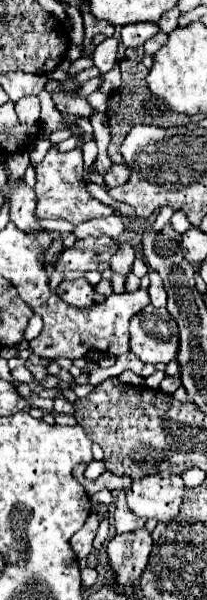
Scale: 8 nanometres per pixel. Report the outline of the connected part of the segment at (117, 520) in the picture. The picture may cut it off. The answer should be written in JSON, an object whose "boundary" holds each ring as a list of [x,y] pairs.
{"boundary":[[[119,491],[117,497],[115,497],[115,513],[113,513],[113,525],[115,525],[115,531],[117,533],[131,533],[131,531],[137,531],[145,525],[147,519],[141,519],[141,517],[135,517],[127,503],[125,503],[125,491]]]}

